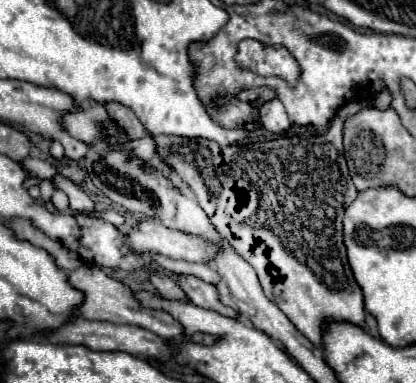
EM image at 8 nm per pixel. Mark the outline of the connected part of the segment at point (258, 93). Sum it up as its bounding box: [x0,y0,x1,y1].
[240,88,276,108]

